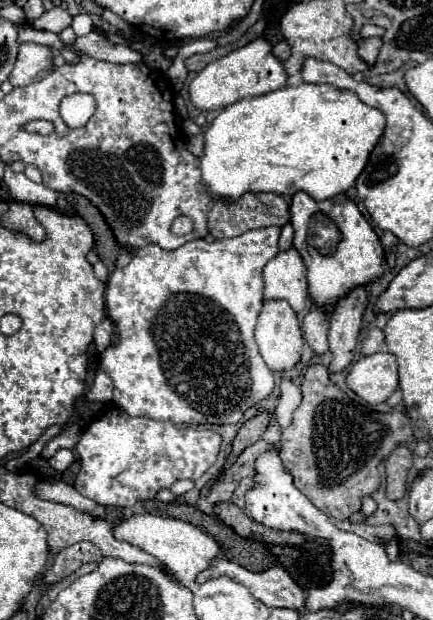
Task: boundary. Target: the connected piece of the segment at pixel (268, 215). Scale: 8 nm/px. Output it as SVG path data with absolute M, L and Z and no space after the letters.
M245 194L241 200L233 204L215 202L209 210L207 228L215 238L235 238L247 230L263 228L263 226L285 226L289 222L289 204L283 196L277 194Z

